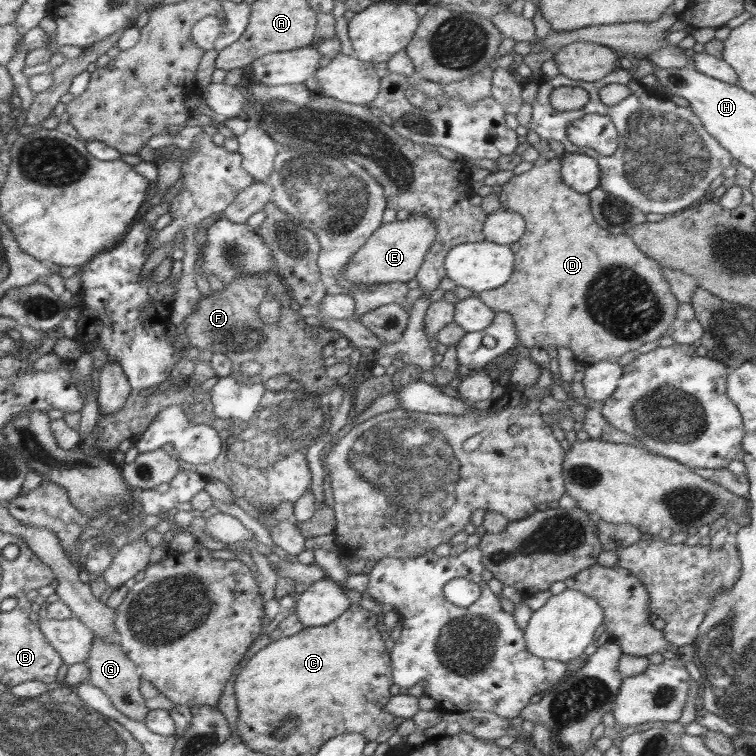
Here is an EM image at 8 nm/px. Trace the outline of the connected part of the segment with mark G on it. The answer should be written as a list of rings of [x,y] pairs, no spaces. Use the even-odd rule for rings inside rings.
[[[93,634],[92,646],[88,652],[86,661],[89,667],[89,677],[86,682],[104,691],[110,698],[112,705],[130,720],[143,722],[149,708],[145,705],[144,697],[140,692],[141,670],[139,667],[122,651],[119,643],[97,638]]]

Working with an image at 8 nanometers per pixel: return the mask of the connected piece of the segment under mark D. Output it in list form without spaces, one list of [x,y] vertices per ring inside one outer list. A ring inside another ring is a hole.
[[[540,157],[532,167],[526,173],[512,176],[502,186],[499,195],[502,208],[521,214],[525,220],[525,231],[518,241],[520,250],[515,253],[511,277],[498,288],[479,292],[478,298],[495,313],[512,313],[516,338],[523,346],[542,350],[550,346],[568,348],[580,366],[600,361],[617,363],[626,352],[637,350],[643,344],[649,348],[661,337],[670,335],[677,321],[676,310],[680,301],[672,293],[670,283],[664,280],[660,265],[644,255],[625,233],[611,233],[596,223],[589,207],[589,194],[580,194],[564,184],[558,159]],[[614,294],[620,296],[618,306],[614,304]]]

